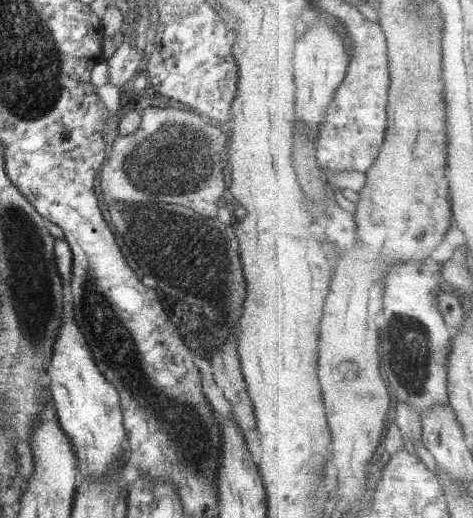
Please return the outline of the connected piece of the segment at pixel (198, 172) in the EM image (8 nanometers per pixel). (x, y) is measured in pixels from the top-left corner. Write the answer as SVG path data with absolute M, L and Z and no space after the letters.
M147 107L142 111L139 129L132 134L119 135L113 142L111 154L99 173L101 189L105 197L114 202L134 204L139 202L165 202L188 207L203 217L217 218L217 201L223 198L225 182L223 168L226 152L223 153L223 135L219 127L213 127L201 119L195 111L179 111L173 107Z

